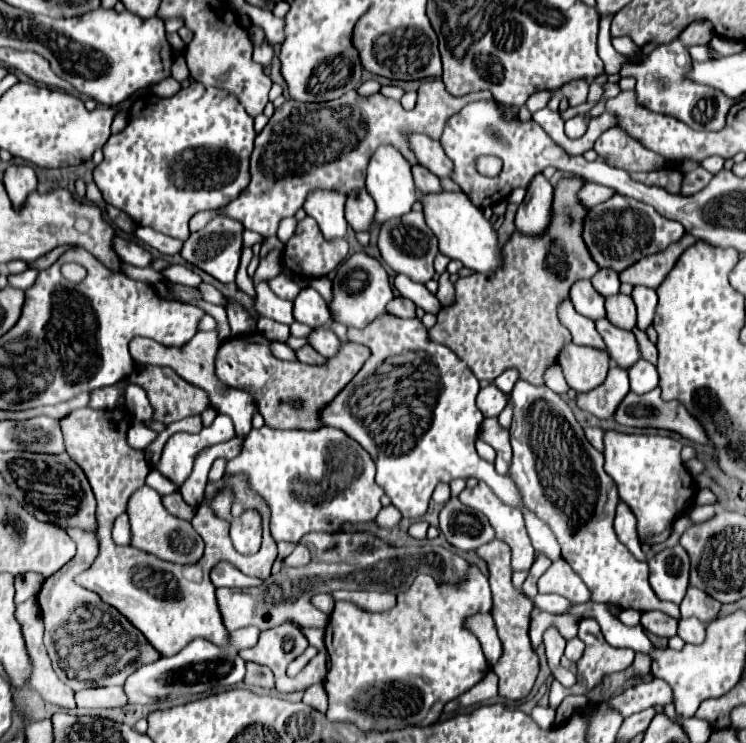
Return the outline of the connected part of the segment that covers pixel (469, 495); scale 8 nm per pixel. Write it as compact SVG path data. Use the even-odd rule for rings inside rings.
M478 481L474 489L464 489L458 499L466 503L468 507L482 511L488 517L490 525L494 527L496 537L510 545L514 571L532 567L534 547L528 537L520 507L506 505L502 499L498 499L498 495L484 481Z

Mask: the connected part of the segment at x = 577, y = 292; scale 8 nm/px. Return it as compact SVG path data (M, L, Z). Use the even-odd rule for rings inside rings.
M590 281L574 283L574 287L570 289L570 301L580 315L590 317L592 321L606 317L604 297L600 293L596 293L596 289L592 287Z

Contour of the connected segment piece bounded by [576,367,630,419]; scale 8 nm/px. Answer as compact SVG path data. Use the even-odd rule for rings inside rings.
M612 367L608 371L606 381L600 387L578 395L576 405L582 411L596 415L598 419L612 419L628 391L630 391L628 389L628 371Z

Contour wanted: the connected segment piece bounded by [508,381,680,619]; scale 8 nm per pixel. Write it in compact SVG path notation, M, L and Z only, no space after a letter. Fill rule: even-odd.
M526 381L514 385L510 403L514 409L510 427L514 457L508 477L518 485L522 505L548 523L562 547L562 559L582 577L594 601L642 613L656 609L678 619L678 605L660 601L650 589L648 563L638 561L626 545L618 541L612 527L614 517L606 511L608 491L614 487L614 481L602 467L602 453L586 441L584 429L568 403L552 389L534 387Z

